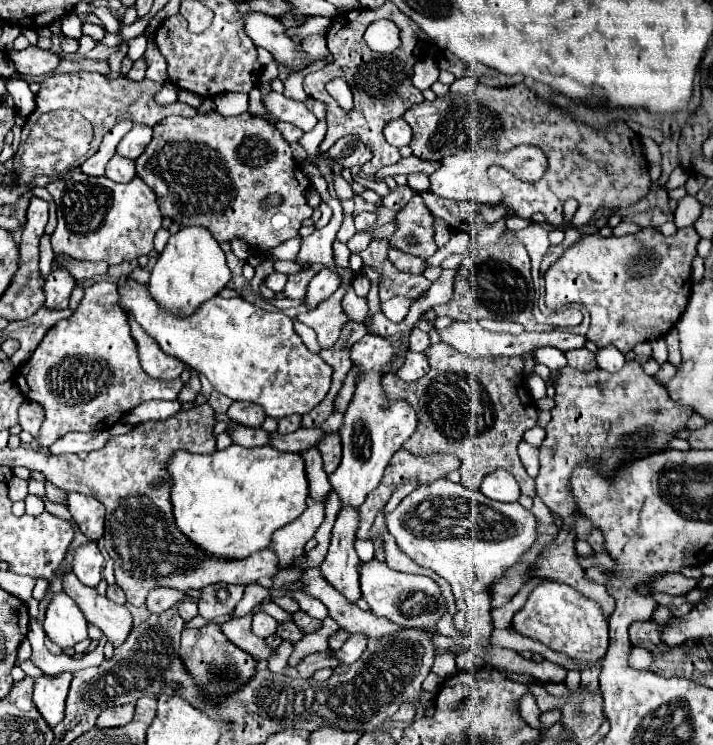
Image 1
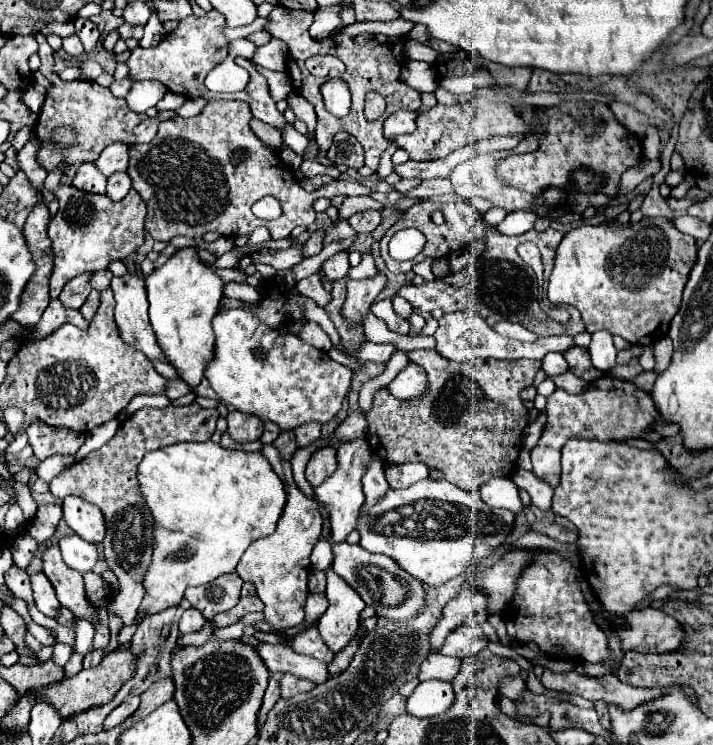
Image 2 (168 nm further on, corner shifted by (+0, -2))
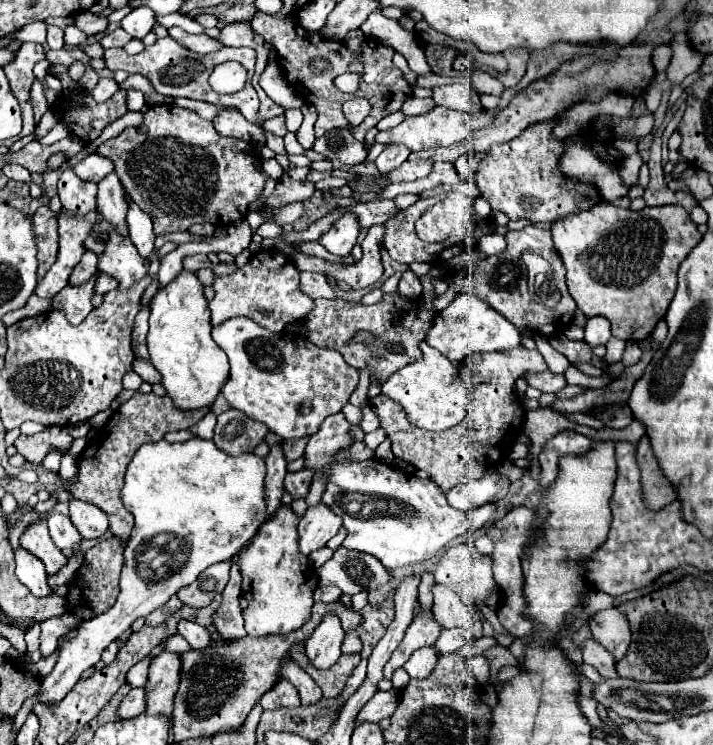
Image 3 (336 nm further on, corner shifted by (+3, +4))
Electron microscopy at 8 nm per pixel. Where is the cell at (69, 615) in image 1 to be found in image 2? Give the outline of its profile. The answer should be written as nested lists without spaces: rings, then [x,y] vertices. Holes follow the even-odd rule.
[[[36,574],[30,578],[32,580],[32,590],[34,590],[34,600],[36,600],[36,608],[46,614],[48,618],[58,618],[60,614],[60,602],[56,598],[56,592],[50,584],[50,580],[46,580],[44,574]]]

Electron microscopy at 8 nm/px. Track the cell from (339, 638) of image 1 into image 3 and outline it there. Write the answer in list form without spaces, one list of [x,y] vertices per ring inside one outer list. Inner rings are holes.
[[[295,660],[287,662],[287,666],[283,666],[283,678],[289,680],[297,688],[303,706],[315,704],[315,702],[319,702],[323,698],[319,686],[313,682],[313,678]]]

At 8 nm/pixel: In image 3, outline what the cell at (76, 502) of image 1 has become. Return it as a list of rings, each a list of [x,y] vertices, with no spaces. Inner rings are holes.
[[[71,500],[69,518],[83,538],[101,538],[109,528],[107,516],[89,502]]]

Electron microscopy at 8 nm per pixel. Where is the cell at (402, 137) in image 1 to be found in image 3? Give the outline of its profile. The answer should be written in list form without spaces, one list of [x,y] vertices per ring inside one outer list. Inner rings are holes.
[[[411,96],[411,98],[407,98],[407,102],[403,102],[401,110],[403,110],[405,116],[417,116],[417,114],[429,112],[435,106],[437,104],[433,102],[433,98],[415,98],[415,96]]]

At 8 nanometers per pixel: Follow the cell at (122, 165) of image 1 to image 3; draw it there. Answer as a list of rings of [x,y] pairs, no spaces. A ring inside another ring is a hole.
[[[109,174],[99,182],[99,192],[97,192],[97,214],[111,222],[111,226],[121,234],[129,236],[129,226],[127,226],[127,202],[125,202],[125,190],[121,188],[123,184],[115,174]]]

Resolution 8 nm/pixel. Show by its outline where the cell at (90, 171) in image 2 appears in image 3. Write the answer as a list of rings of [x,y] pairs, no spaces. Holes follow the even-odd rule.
[[[65,170],[59,178],[59,198],[67,212],[75,216],[85,216],[95,210],[95,196],[97,184],[93,182],[79,182],[71,170]]]

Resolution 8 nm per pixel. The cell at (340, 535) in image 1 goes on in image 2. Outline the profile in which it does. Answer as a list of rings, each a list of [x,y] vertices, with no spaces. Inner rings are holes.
[[[326,568],[326,598],[330,602],[324,616],[318,620],[320,634],[332,652],[342,650],[354,638],[360,626],[360,612],[364,602],[332,568]]]

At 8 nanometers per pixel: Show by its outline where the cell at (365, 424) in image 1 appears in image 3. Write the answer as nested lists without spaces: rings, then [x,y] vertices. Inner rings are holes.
[[[321,502],[305,512],[297,524],[299,532],[299,552],[309,556],[311,552],[323,548],[341,528],[341,518],[331,514]]]

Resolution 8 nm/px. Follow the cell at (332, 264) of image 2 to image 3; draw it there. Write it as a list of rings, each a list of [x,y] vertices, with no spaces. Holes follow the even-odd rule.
[[[353,212],[341,214],[333,226],[317,240],[323,248],[327,248],[335,256],[347,256],[351,248],[357,244],[361,224]]]

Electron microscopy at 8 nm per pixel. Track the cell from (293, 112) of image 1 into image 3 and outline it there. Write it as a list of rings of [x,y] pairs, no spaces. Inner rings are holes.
[[[287,110],[285,112],[285,126],[287,126],[289,132],[297,132],[299,126],[301,126],[301,122],[303,122],[301,110]]]

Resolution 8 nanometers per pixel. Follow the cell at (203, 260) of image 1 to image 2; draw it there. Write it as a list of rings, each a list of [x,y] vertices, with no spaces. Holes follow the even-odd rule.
[[[194,246],[176,250],[160,268],[144,276],[148,302],[150,302],[150,324],[158,336],[158,344],[166,352],[170,364],[176,366],[182,380],[192,388],[204,378],[204,368],[210,362],[214,348],[212,318],[220,310],[226,282],[214,272],[212,266],[204,264]]]

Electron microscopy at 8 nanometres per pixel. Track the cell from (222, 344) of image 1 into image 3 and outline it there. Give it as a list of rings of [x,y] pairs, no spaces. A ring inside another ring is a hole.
[[[233,318],[223,322],[223,326],[213,328],[213,340],[227,354],[231,364],[231,376],[223,386],[223,396],[227,398],[229,406],[241,410],[251,420],[263,422],[283,440],[313,436],[327,416],[341,412],[359,380],[359,372],[349,366],[337,350],[319,348],[307,342],[303,336],[299,336],[297,342],[297,336],[291,332],[271,334],[251,318]]]

